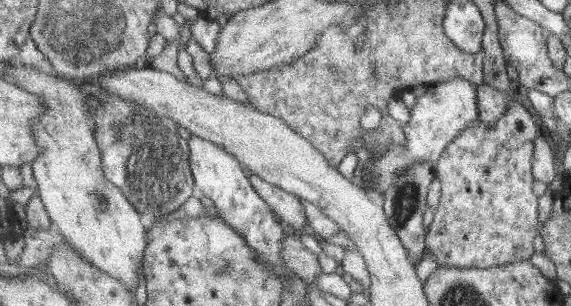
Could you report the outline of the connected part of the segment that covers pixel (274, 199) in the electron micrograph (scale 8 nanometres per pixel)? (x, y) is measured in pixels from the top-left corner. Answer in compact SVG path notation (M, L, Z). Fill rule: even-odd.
M257 174L251 175L250 181L255 190L271 205L275 214L287 223L294 233L304 233L303 226L309 222L305 216L305 206L301 204L301 199L296 194L263 180Z

